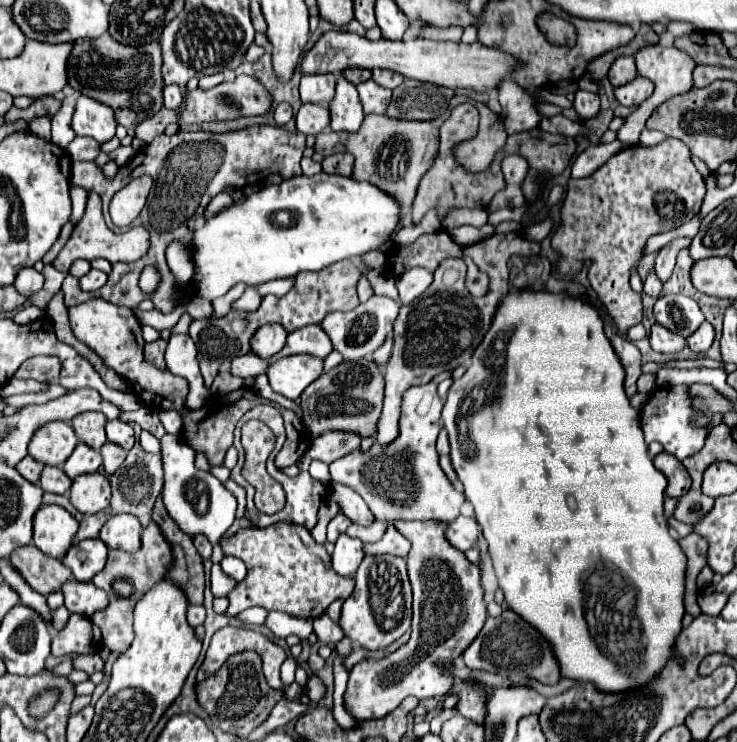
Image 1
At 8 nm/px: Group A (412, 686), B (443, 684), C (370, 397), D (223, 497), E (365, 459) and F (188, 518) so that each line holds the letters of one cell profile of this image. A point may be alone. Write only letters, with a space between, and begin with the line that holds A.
A B
C
D F
E

